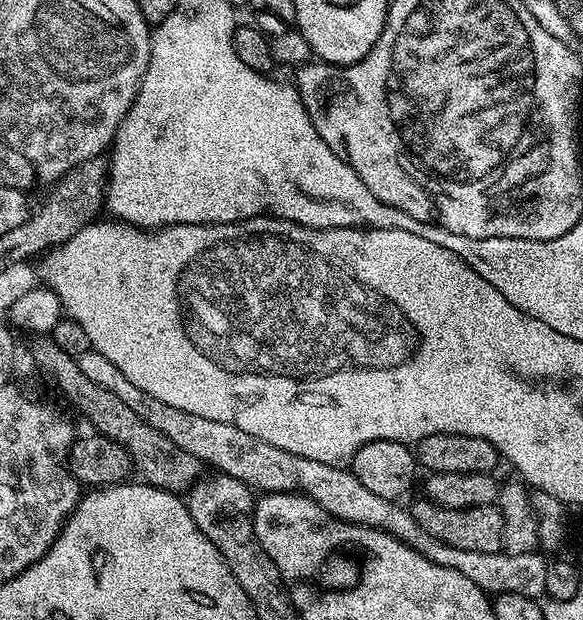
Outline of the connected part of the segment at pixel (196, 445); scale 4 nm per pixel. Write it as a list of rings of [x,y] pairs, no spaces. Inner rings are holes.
[[[92,350],[81,354],[77,359],[81,366],[81,374],[85,374],[89,382],[117,394],[117,398],[121,398],[121,402],[125,402],[129,410],[133,410],[142,420],[152,424],[158,432],[163,432],[165,438],[169,438],[169,442],[174,442],[181,450],[193,454],[204,465],[212,464],[215,467],[212,469],[218,470],[222,475],[243,480],[252,490],[258,490],[263,494],[302,492],[303,495],[310,496],[313,502],[317,502],[317,506],[321,506],[339,520],[350,524],[364,524],[367,528],[379,528],[382,532],[393,534],[425,558],[437,562],[437,566],[449,566],[449,570],[465,574],[465,578],[469,578],[469,582],[473,582],[473,586],[477,586],[482,592],[521,594],[533,601],[538,601],[544,595],[548,561],[542,560],[538,551],[513,554],[502,550],[498,552],[457,550],[457,546],[449,546],[430,536],[415,520],[415,515],[406,507],[402,508],[402,503],[373,494],[373,490],[368,490],[355,477],[354,472],[346,467],[317,462],[301,454],[286,452],[277,446],[269,446],[269,442],[261,442],[233,426],[200,416],[190,417],[191,428],[170,428],[170,424],[177,419],[175,409],[165,406],[165,402],[157,402],[157,398],[149,398],[145,390],[133,386],[133,382],[129,382],[129,378],[125,378],[125,374],[121,374],[121,370],[117,370],[117,366],[113,366],[113,362],[105,358],[105,354]]]

